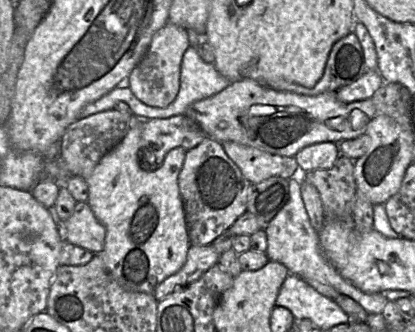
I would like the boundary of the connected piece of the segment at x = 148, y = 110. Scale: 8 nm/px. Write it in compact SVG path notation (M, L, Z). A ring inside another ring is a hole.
M189 46L188 49L186 49L181 62L180 88L175 100L169 106L164 108L147 106L134 96L128 86L123 88L117 87L98 100L87 104L79 113L77 121L102 111L114 109L115 104L120 101L128 104L132 114L141 120L170 118L172 116L185 114L191 104L218 94L230 83L232 82L222 76L213 63L206 63L201 59L196 47Z

